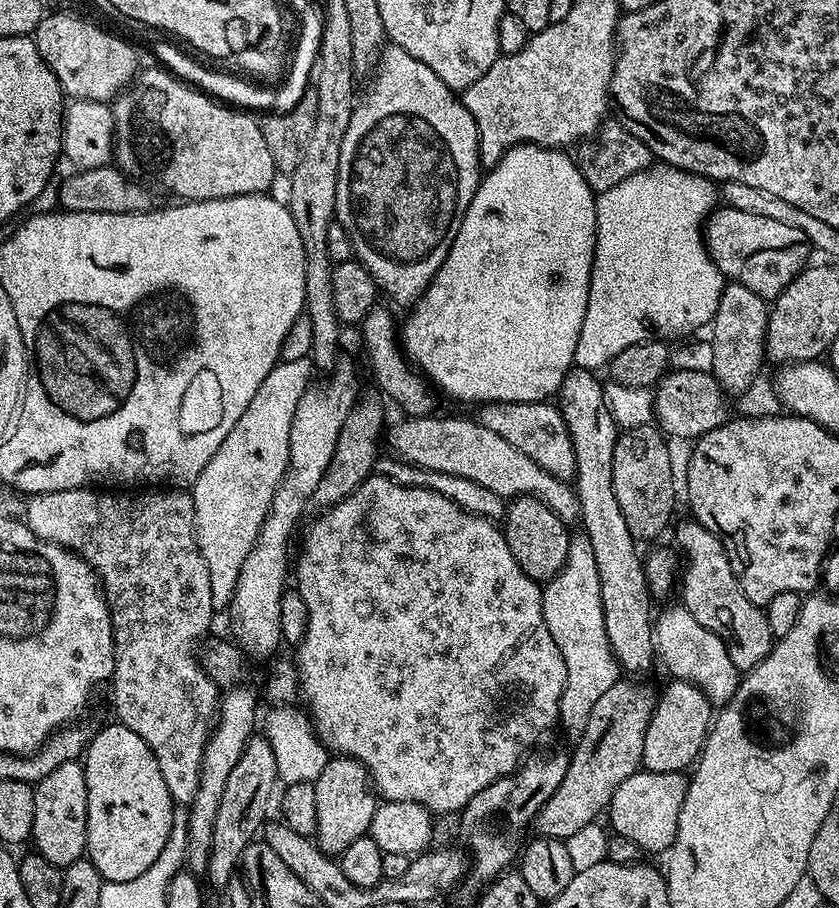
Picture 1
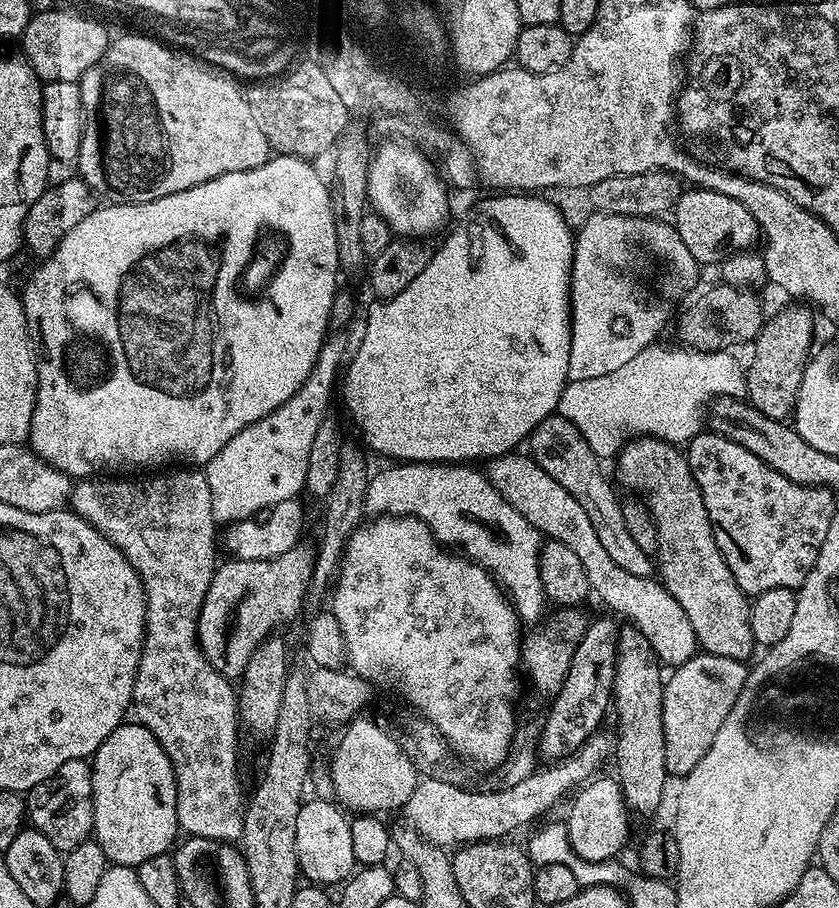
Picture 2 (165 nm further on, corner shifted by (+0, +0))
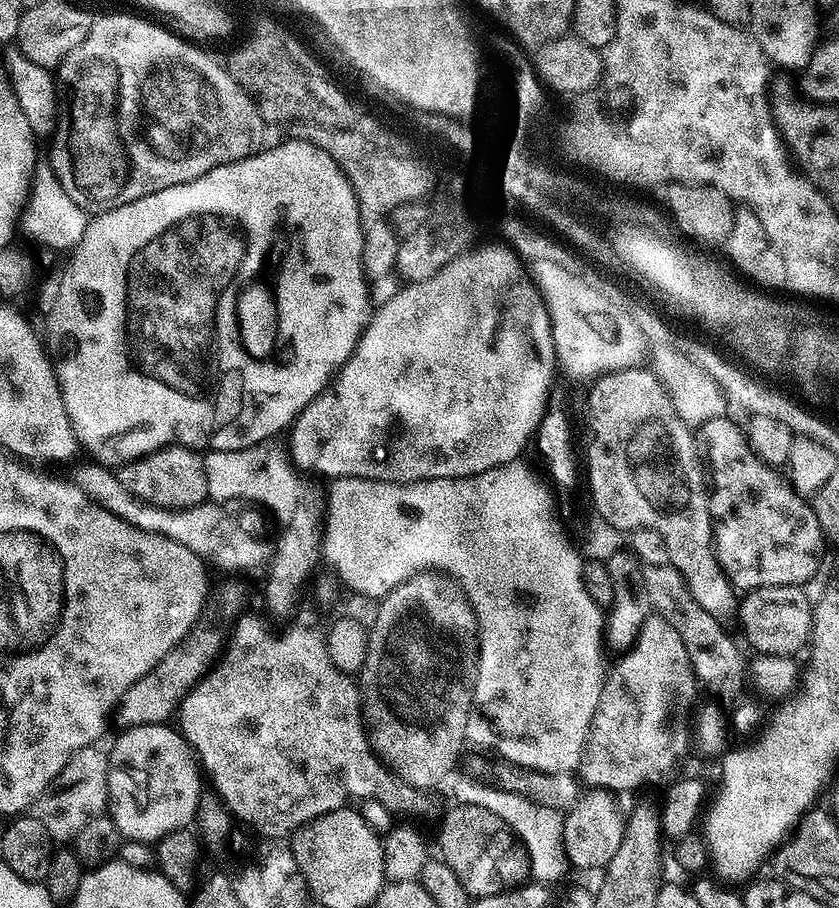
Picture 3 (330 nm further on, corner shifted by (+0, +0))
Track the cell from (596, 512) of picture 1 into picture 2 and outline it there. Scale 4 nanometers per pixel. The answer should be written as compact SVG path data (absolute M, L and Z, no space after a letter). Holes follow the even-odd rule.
M633 626L620 628L620 636L616 640L616 677L612 687L614 697L614 716L620 722L620 730L614 742L615 775L620 781L620 789L624 791L624 800L628 803L629 813L640 816L652 816L660 808L664 800L664 783L670 780L666 770L666 734L662 726L662 698L664 697L665 677L660 677L662 665L654 654L650 642L646 642L646 634L642 634Z

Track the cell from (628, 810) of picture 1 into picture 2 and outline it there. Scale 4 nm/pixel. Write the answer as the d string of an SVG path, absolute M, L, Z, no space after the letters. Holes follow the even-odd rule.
M603 776L589 780L571 797L572 809L566 817L570 844L582 859L590 862L617 859L628 840L630 813L624 791L620 789L619 779Z

